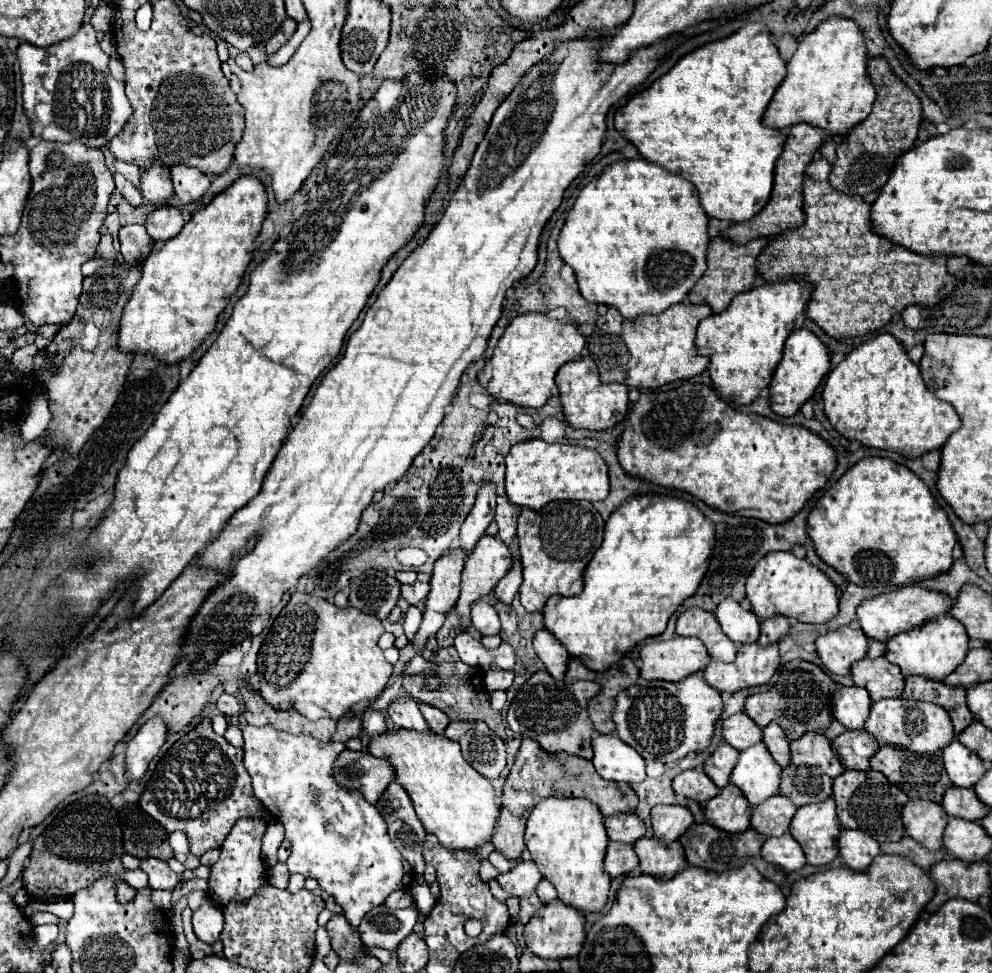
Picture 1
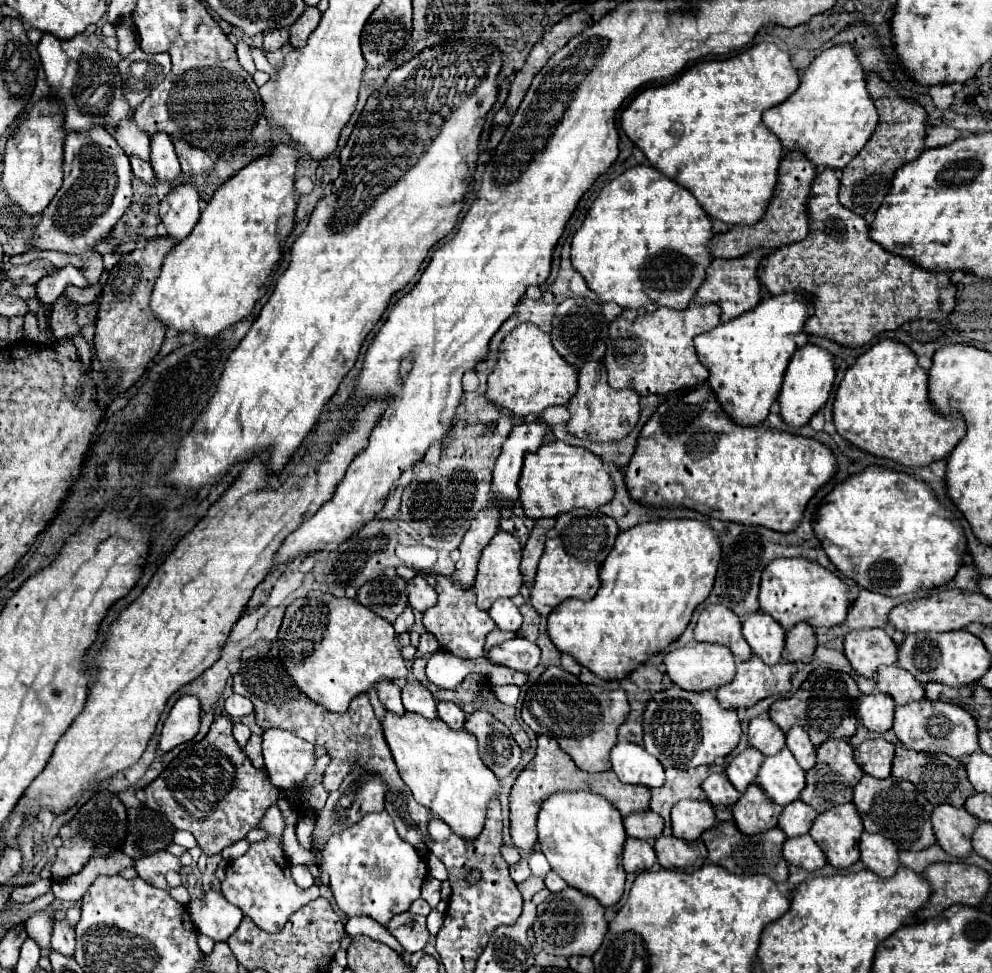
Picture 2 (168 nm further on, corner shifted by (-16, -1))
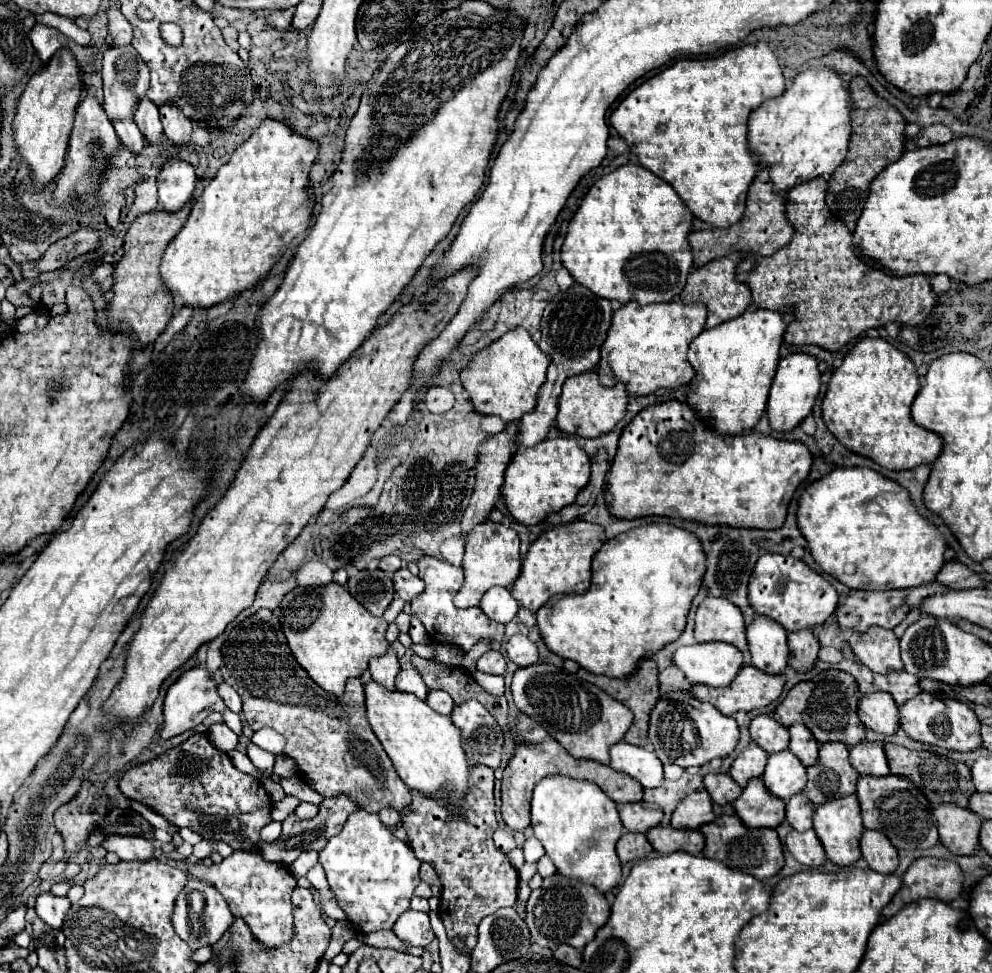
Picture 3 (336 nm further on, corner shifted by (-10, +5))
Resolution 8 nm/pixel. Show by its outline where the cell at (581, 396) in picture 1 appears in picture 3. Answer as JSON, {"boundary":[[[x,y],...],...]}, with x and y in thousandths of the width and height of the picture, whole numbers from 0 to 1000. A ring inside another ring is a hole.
{"boundary":[[[591,381],[591,383],[579,385],[569,394],[569,400],[567,400],[567,406],[563,412],[560,439],[571,447],[581,447],[581,449],[589,449],[589,451],[611,447],[629,429],[631,410],[633,410],[633,404],[627,394],[621,394],[619,398],[607,398],[603,394],[601,381]]]}

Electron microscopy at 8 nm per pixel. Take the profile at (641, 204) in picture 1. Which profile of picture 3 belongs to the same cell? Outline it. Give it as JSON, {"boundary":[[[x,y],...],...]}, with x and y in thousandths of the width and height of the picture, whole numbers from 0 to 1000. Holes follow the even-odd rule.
{"boundary":[[[627,170],[601,186],[587,205],[573,231],[567,252],[567,272],[575,279],[581,291],[609,307],[623,307],[625,311],[643,309],[645,313],[681,309],[692,293],[694,281],[700,274],[698,258],[692,246],[698,225],[700,223],[694,213],[690,213],[683,198],[669,184],[661,182],[647,170]]]}

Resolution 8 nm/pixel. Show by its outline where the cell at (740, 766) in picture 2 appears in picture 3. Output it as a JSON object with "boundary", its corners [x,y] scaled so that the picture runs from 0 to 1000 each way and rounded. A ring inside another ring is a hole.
{"boundary":[[[760,766],[760,768],[754,768],[750,770],[742,782],[738,784],[736,788],[736,799],[746,807],[746,809],[752,809],[752,805],[758,801],[758,799],[766,799],[770,794],[770,788],[772,788],[772,782],[774,782],[774,774]]]}

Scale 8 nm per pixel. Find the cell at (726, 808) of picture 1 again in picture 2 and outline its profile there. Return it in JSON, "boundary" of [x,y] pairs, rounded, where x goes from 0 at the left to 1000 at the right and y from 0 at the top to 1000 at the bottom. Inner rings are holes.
{"boundary":[[[754,807],[754,811],[746,817],[746,821],[740,825],[738,829],[738,838],[740,838],[740,844],[744,848],[744,852],[752,858],[762,858],[766,854],[774,854],[778,850],[784,848],[784,838],[788,834],[786,827],[778,825],[778,840],[776,842],[768,842],[764,831],[766,827],[774,823],[772,815],[764,809],[764,807]]]}

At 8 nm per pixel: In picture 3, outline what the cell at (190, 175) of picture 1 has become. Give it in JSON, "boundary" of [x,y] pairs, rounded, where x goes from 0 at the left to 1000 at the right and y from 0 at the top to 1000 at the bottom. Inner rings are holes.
{"boundary":[[[169,108],[161,110],[161,122],[165,128],[167,141],[175,149],[190,149],[192,147],[194,126],[192,126],[192,122],[188,122],[188,118],[183,118],[183,114],[179,114],[179,110],[169,110]]]}

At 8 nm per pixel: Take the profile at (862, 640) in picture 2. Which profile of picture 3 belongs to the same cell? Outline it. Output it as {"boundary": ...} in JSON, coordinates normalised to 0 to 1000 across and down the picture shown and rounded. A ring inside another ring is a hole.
{"boundary":[[[877,644],[875,651],[865,653],[859,663],[863,677],[871,681],[879,692],[909,690],[911,681],[907,677],[907,663],[901,649],[889,644]]]}

